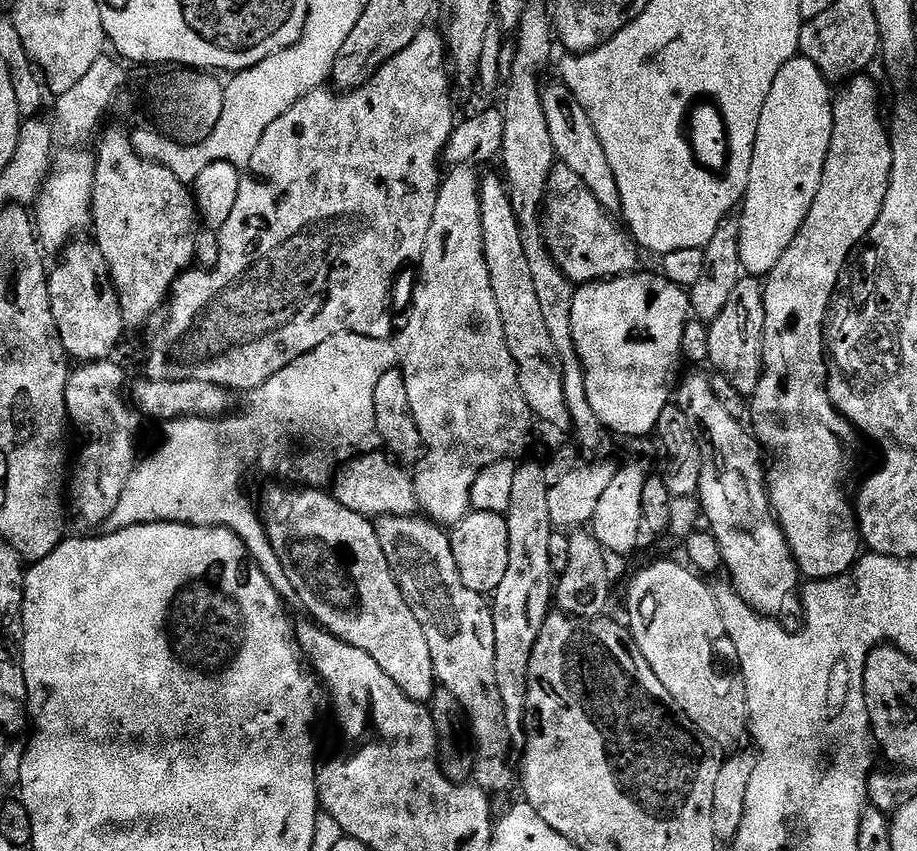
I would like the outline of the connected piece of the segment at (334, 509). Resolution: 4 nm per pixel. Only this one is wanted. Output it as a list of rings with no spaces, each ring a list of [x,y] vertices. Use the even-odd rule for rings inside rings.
[[[302,491],[306,492],[276,492],[273,494],[272,500],[265,502],[264,508],[262,504],[264,528],[268,531],[270,542],[282,562],[284,573],[290,582],[295,599],[298,598],[304,603],[305,610],[312,615],[309,617],[311,617],[315,623],[319,624],[324,631],[332,633],[332,635],[339,638],[339,640],[345,640],[346,643],[352,644],[356,648],[366,650],[366,654],[370,654],[370,658],[374,658],[374,662],[378,662],[378,666],[382,666],[382,670],[386,670],[386,674],[389,678],[391,678],[410,699],[419,700],[421,702],[431,701],[432,697],[436,694],[438,681],[436,679],[436,671],[434,670],[434,662],[430,658],[430,646],[426,646],[426,634],[422,634],[422,626],[418,626],[418,618],[414,618],[414,610],[410,610],[410,606],[406,606],[406,598],[402,594],[402,590],[390,570],[390,562],[386,562],[386,554],[382,554],[382,542],[378,542],[375,523],[367,516],[354,514],[354,510],[346,510],[346,506],[342,506],[342,502],[338,502],[331,491]]]

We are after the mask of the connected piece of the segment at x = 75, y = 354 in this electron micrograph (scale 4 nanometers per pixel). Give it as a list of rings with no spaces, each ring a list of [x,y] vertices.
[[[76,238],[63,249],[64,261],[51,269],[48,289],[54,310],[54,322],[62,338],[62,346],[76,362],[112,360],[124,336],[126,325],[120,310],[118,294],[108,273],[106,258],[91,239]]]

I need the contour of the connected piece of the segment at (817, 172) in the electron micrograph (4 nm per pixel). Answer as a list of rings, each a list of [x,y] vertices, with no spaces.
[[[798,54],[786,62],[774,79],[769,97],[762,107],[762,118],[758,122],[757,140],[754,142],[753,161],[749,166],[748,190],[742,197],[744,213],[738,217],[740,226],[740,267],[749,277],[764,278],[782,258],[800,227],[808,217],[810,206],[818,194],[826,158],[832,137],[833,89],[828,89],[829,81],[820,67],[807,56]]]

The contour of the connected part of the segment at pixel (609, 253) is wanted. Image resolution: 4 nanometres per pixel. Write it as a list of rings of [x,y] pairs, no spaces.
[[[583,186],[547,201],[546,215],[542,220],[544,241],[548,255],[554,258],[569,280],[596,282],[601,278],[626,276],[637,271],[637,245],[623,231],[620,233],[612,220],[615,219],[604,211],[598,198],[594,198],[594,194]]]

